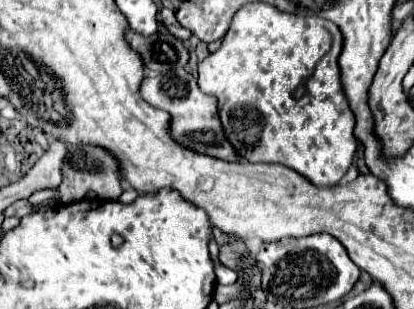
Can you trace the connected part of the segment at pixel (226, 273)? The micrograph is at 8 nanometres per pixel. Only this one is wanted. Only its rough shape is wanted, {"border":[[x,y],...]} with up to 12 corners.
{"border":[[222,264],[216,268],[216,281],[222,285],[234,284],[237,274]]}

